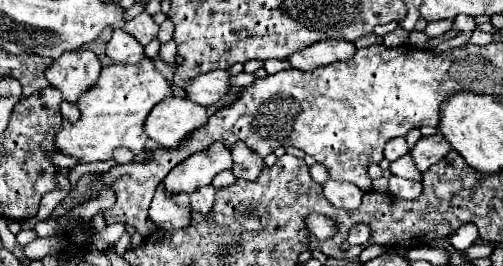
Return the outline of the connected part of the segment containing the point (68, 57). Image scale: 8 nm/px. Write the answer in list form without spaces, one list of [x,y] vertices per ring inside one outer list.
[[[66,52],[60,60],[54,60],[48,68],[48,82],[58,88],[64,100],[76,104],[78,98],[88,92],[100,78],[102,64],[94,52]]]

